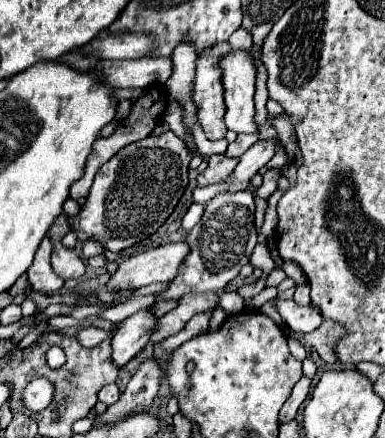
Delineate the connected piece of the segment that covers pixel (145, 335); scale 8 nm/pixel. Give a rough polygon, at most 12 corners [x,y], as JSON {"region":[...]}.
{"region":[[142,309],[112,337],[112,361],[126,365],[150,341],[156,319]]}

